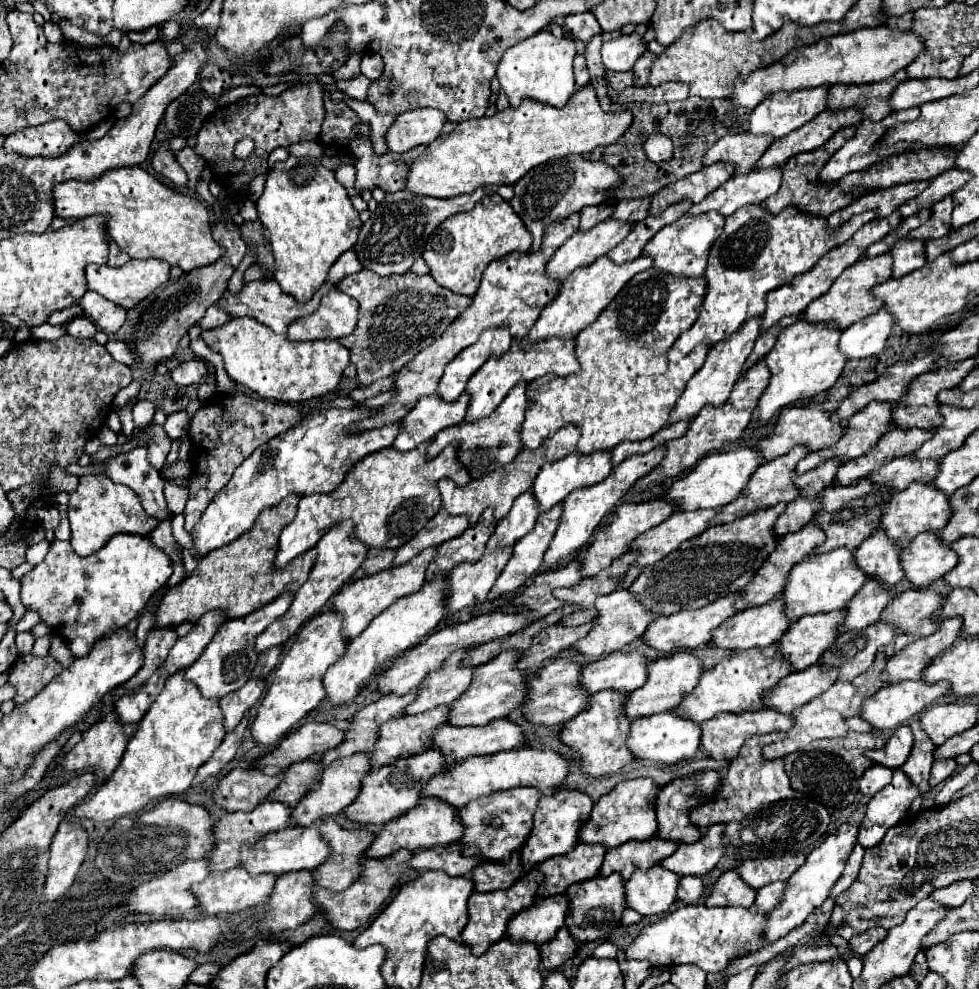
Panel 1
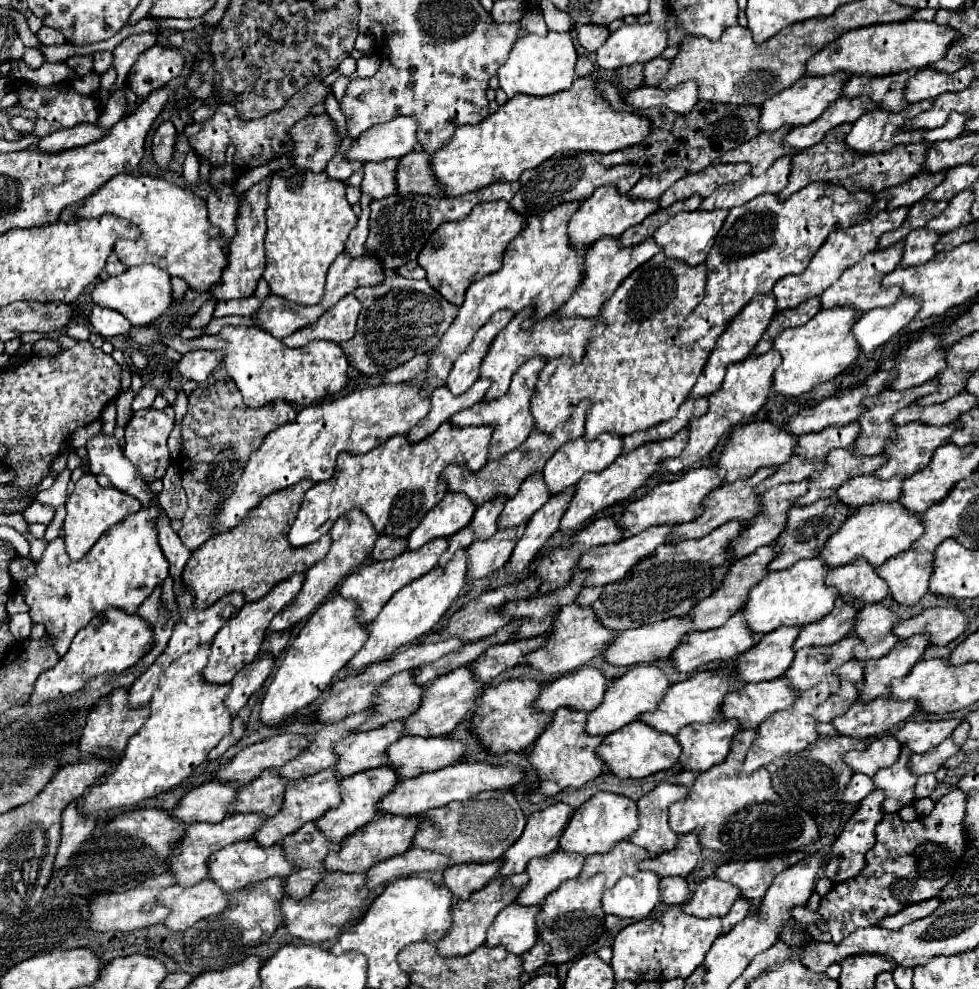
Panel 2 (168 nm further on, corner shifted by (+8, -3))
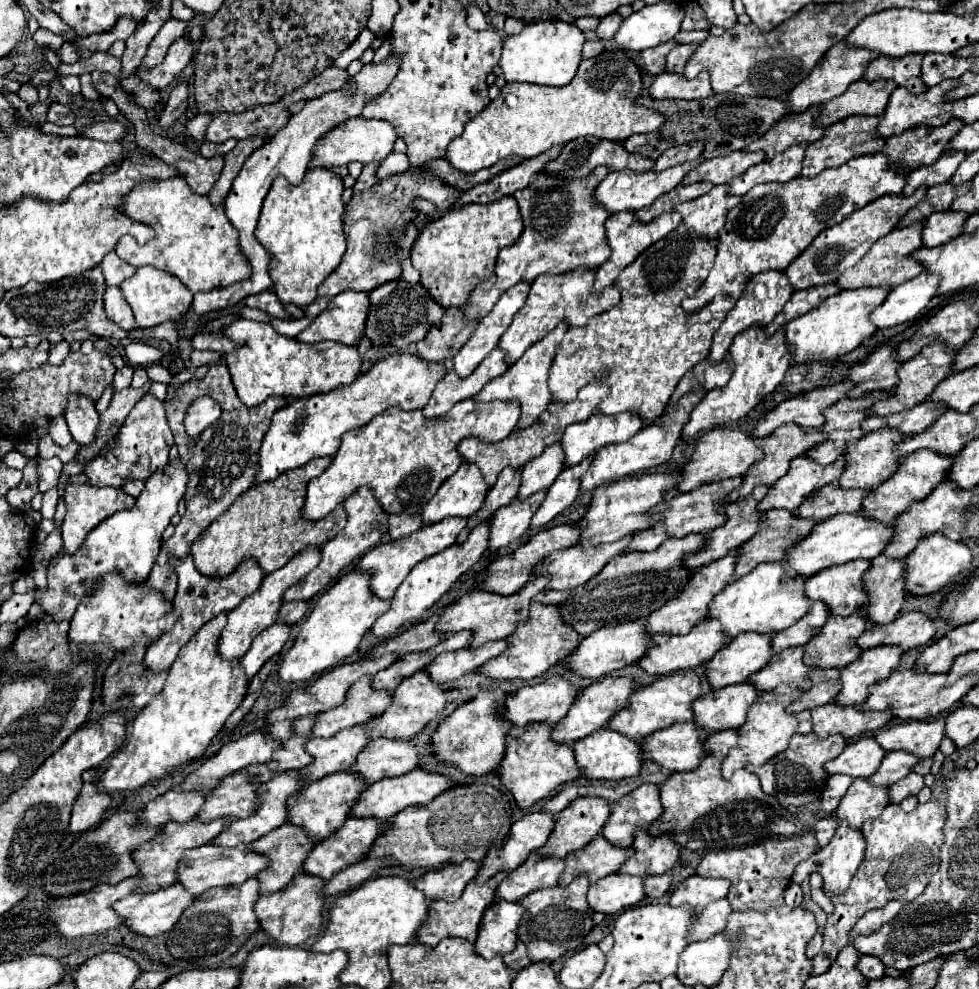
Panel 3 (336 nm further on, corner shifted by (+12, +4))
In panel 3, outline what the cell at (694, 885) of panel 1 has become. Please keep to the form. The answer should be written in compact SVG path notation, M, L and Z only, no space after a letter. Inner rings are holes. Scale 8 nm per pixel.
M662 874L662 876L648 876L644 878L644 890L648 898L664 898L672 888L672 876Z

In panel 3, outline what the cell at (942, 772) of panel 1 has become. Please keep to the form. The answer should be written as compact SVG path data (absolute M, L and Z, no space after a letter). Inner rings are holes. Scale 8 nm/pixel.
M916 772L908 774L900 782L892 784L892 804L900 804L900 800L904 800L906 796L918 794L922 788L924 788L924 776Z

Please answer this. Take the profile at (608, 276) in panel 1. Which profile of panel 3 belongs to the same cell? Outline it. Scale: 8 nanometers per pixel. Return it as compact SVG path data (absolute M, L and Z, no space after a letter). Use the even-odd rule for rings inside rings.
M634 212L632 214L612 214L608 220L606 220L606 240L608 240L608 246L610 246L610 258L596 270L596 276L594 276L594 292L600 292L608 286L612 286L612 282L618 278L618 274L632 262L638 258L638 254L642 250L646 250L648 246L652 246L654 242L662 240L666 234L670 234L676 226L680 224L680 214L662 214L660 218L654 218L652 222L636 222L634 218Z

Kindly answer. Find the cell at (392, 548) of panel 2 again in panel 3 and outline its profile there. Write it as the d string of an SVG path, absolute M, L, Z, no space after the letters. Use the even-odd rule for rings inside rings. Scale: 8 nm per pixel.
M420 514L414 516L388 516L388 534L392 540L410 536L420 528Z

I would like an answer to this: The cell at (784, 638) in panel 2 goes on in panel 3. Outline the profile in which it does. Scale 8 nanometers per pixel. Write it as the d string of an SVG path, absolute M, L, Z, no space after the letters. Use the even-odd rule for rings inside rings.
M746 632L736 636L728 646L706 662L706 674L714 688L746 682L754 672L762 670L774 656L772 652L774 634Z

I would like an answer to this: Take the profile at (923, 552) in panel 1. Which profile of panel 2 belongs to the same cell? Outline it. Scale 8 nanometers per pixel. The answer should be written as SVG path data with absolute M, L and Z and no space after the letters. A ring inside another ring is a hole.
M912 549L888 559L876 573L888 583L892 599L902 605L916 605L928 591L928 579L934 569L932 553L916 553Z

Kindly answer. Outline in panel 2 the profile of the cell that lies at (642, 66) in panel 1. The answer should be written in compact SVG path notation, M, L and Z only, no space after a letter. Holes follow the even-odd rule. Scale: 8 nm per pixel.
M656 57L656 59L648 61L646 63L646 71L644 71L646 73L644 83L646 85L658 85L666 77L668 65L672 65L672 61L670 59L662 59L662 57Z

